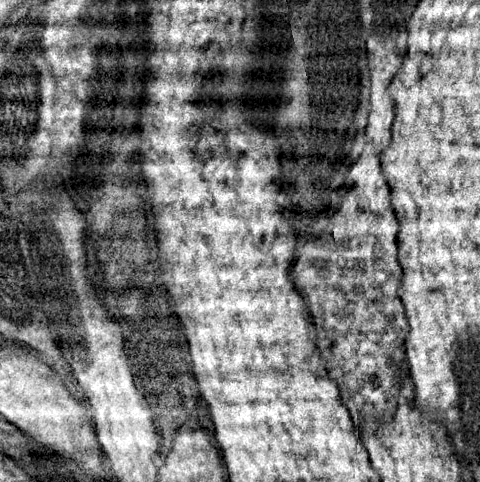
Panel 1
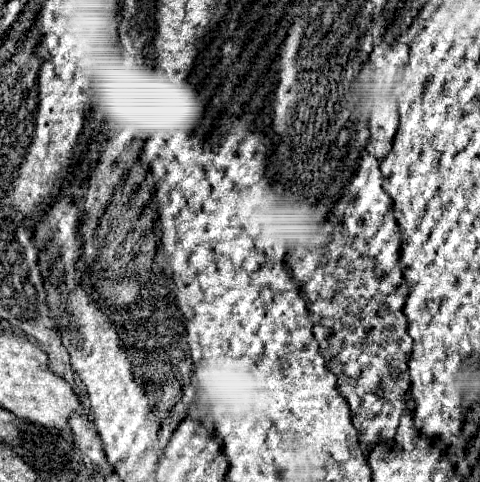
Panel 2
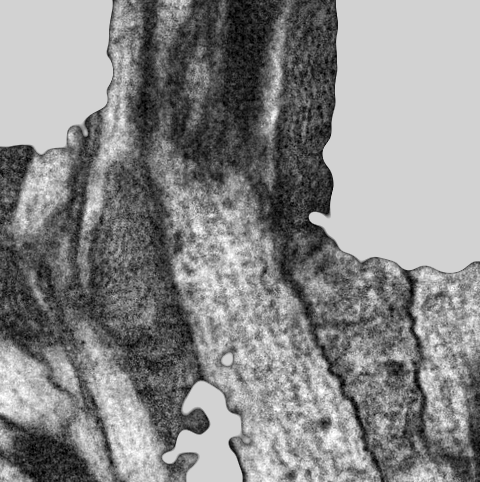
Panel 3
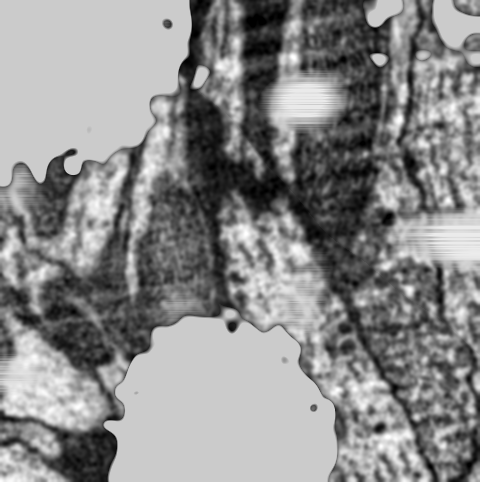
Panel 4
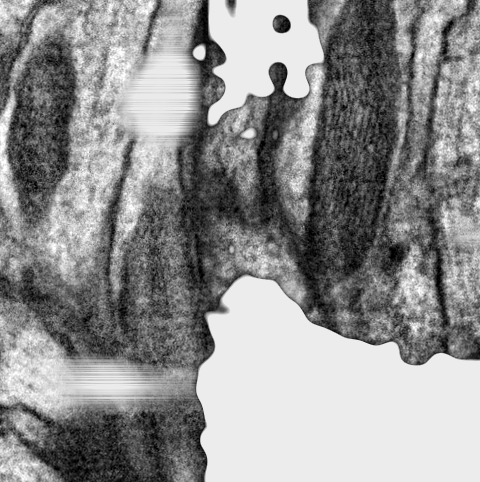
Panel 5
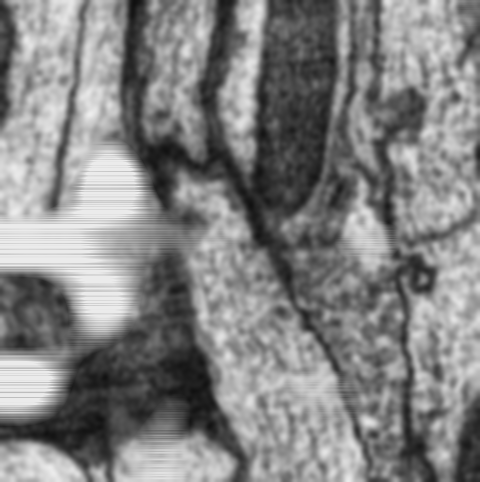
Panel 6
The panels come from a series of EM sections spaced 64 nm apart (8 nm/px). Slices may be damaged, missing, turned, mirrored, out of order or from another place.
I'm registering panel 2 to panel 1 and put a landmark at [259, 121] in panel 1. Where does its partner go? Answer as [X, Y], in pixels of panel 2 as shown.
[257, 109]

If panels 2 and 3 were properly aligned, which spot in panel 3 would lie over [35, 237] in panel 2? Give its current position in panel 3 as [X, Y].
[35, 253]

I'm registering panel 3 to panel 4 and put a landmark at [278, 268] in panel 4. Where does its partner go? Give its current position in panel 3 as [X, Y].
[229, 260]

